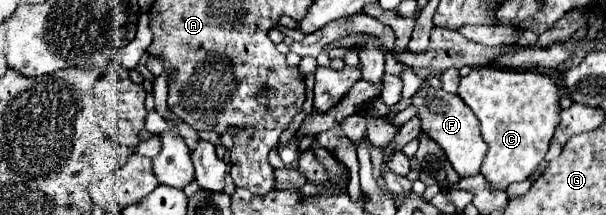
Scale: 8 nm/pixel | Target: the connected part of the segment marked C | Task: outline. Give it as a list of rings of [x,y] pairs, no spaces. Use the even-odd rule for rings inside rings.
[[[477,66],[459,80],[459,96],[473,110],[481,122],[481,136],[489,150],[485,154],[481,176],[493,190],[505,190],[513,182],[527,180],[537,166],[553,138],[559,120],[559,86],[533,70],[497,70],[491,66]]]

